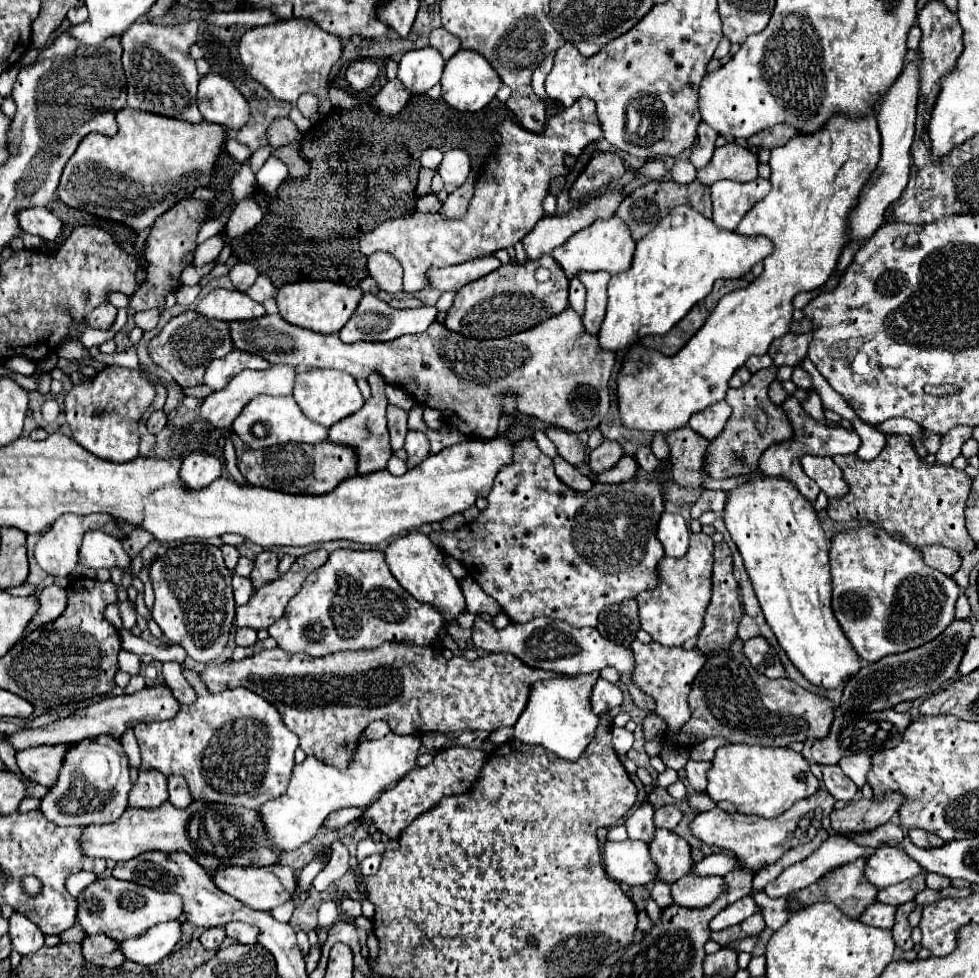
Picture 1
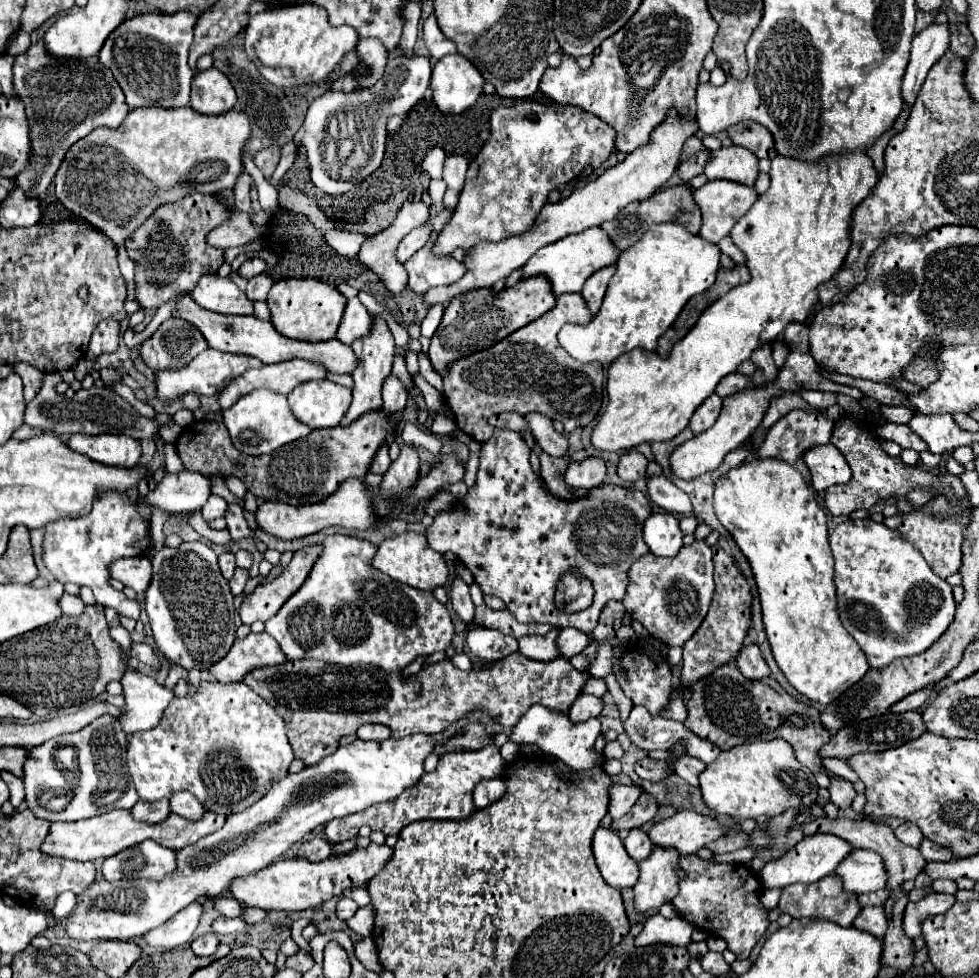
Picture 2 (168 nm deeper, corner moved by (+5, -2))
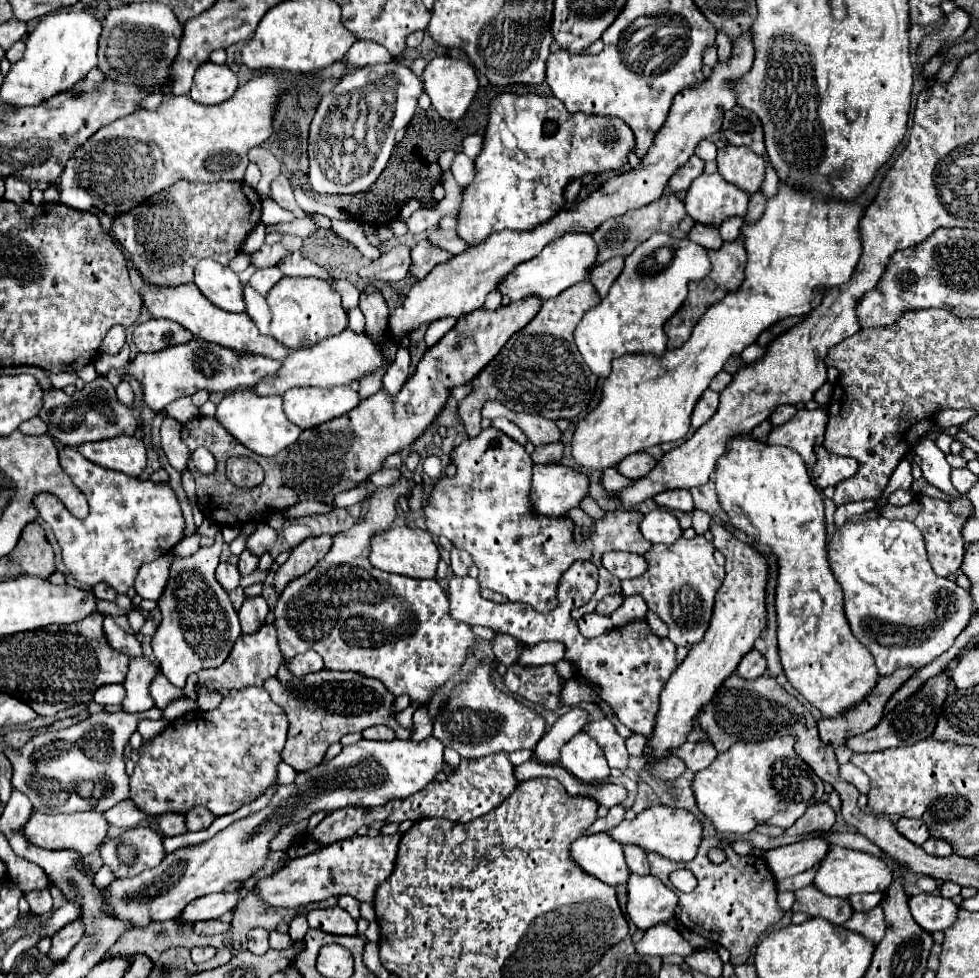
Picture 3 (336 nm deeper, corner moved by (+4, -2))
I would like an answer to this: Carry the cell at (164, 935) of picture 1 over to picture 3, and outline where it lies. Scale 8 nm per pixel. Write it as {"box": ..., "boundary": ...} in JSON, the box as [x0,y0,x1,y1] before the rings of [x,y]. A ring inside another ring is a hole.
{"box":[180,890,240,924],"boundary":[[[240,890],[234,892],[216,892],[216,894],[206,894],[202,898],[196,898],[194,902],[190,902],[190,906],[186,906],[186,910],[182,912],[180,920],[186,924],[198,922],[198,920],[212,920],[212,918],[220,918],[222,914],[234,910],[240,902]]]}

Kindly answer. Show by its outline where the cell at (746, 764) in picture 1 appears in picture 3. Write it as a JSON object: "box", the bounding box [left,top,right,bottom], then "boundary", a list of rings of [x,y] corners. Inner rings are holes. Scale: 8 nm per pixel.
{"box":[692,736,824,834],"boundary":[[[782,736],[758,744],[734,744],[730,750],[718,754],[716,760],[696,772],[692,780],[698,810],[718,832],[748,834],[758,824],[790,828],[824,796],[822,780],[794,752],[794,744],[794,736]]]}

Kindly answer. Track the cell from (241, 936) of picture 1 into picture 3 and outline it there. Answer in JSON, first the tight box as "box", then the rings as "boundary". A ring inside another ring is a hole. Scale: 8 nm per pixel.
{"box":[194,920,230,936],"boundary":[[[202,920],[202,922],[194,922],[194,932],[200,936],[214,936],[214,934],[224,934],[230,928],[230,924],[222,922],[222,920]]]}

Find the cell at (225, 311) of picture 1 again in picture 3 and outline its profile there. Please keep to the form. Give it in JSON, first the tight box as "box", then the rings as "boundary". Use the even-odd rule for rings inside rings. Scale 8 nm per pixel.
{"box":[194,258,244,312],"boundary":[[[204,258],[196,264],[194,284],[200,292],[218,308],[226,312],[244,312],[244,292],[238,276],[228,268],[212,258]]]}

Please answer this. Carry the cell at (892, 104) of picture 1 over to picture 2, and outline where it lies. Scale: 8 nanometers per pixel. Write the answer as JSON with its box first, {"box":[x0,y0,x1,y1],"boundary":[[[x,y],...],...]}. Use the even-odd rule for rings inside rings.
{"box":[901,24,949,108],"boundary":[[[931,24],[923,32],[915,34],[913,48],[911,48],[911,60],[907,64],[907,72],[901,84],[903,104],[907,104],[909,108],[915,104],[929,68],[941,58],[941,54],[945,54],[947,48],[949,48],[949,26],[947,24],[941,24],[941,26]]]}

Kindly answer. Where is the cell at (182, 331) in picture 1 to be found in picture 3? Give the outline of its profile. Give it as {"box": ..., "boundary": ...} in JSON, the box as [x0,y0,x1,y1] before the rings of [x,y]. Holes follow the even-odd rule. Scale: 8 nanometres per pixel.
{"box":[134,318,194,352],"boundary":[[[152,318],[134,328],[134,344],[140,352],[158,352],[158,350],[164,350],[166,346],[182,344],[190,338],[194,336],[188,330],[166,320],[162,320],[160,324],[160,320]]]}

